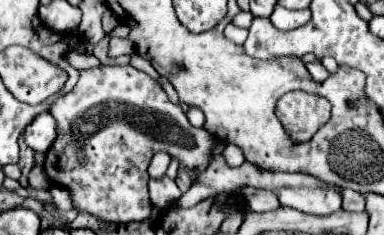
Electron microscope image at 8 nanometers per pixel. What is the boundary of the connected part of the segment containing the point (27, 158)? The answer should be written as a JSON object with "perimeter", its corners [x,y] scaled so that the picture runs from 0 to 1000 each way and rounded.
{"perimeter":[[[63,566],[52,574],[47,613],[52,630],[47,702],[55,723],[55,749],[47,770],[60,800],[68,800],[73,791],[73,745],[89,706],[89,643],[68,617]]]}

